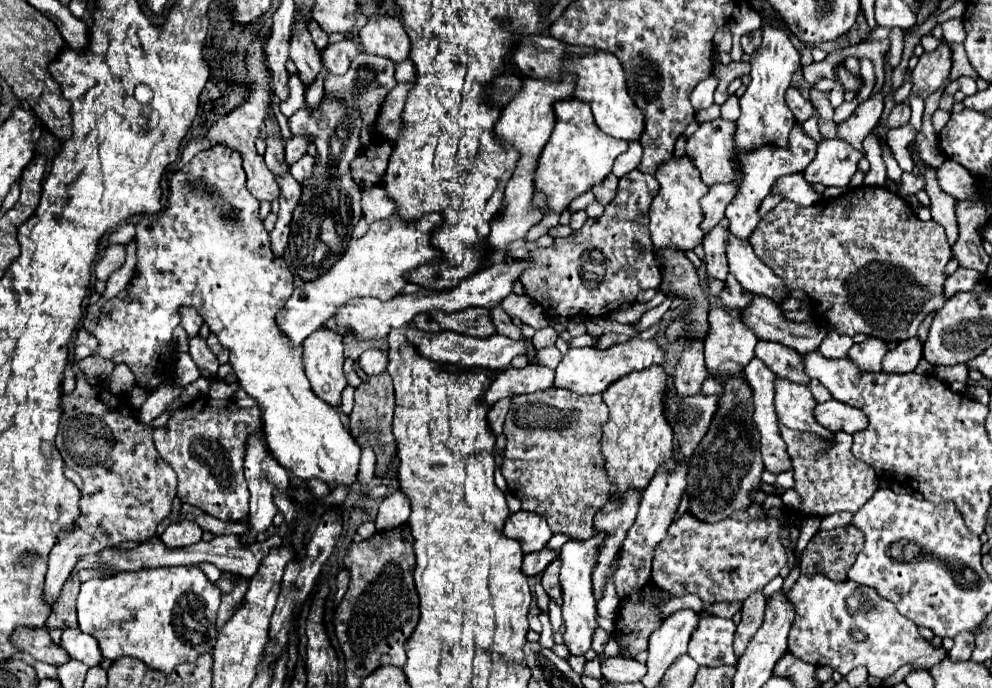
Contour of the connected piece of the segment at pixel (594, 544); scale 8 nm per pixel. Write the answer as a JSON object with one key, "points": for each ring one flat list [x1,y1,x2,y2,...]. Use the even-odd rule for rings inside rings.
{"points":[[598,532,596,536,588,540,568,540,562,550,560,550,560,560,562,560,562,570,560,570,560,584,562,584,562,616,566,624,564,632,564,644,568,646,570,654,584,654,592,646,592,636,594,630,598,628,598,610,596,610,596,598,594,598,594,588,592,588,592,572,598,564,598,552,600,544,604,542,608,534]]}

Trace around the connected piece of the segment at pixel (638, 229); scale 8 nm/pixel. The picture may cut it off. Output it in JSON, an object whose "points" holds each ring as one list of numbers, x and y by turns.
{"points":[[632,170,620,178,616,198,600,218,588,218,572,236,556,238,550,250,532,250,532,262,522,270,524,294,538,300,554,316,606,316,624,302,634,302,644,288,658,288,660,272,648,236,648,204,658,192,656,178]]}

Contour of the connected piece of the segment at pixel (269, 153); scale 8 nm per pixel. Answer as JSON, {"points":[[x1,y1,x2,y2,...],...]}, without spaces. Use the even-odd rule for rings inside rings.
{"points":[[268,138,266,140,266,152,264,152,264,162,266,166,276,174,276,176,284,176,288,174,290,166,284,160,284,144,278,138]]}

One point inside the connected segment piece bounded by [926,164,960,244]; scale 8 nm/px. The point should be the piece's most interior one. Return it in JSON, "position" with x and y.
{"position":[943,206]}

